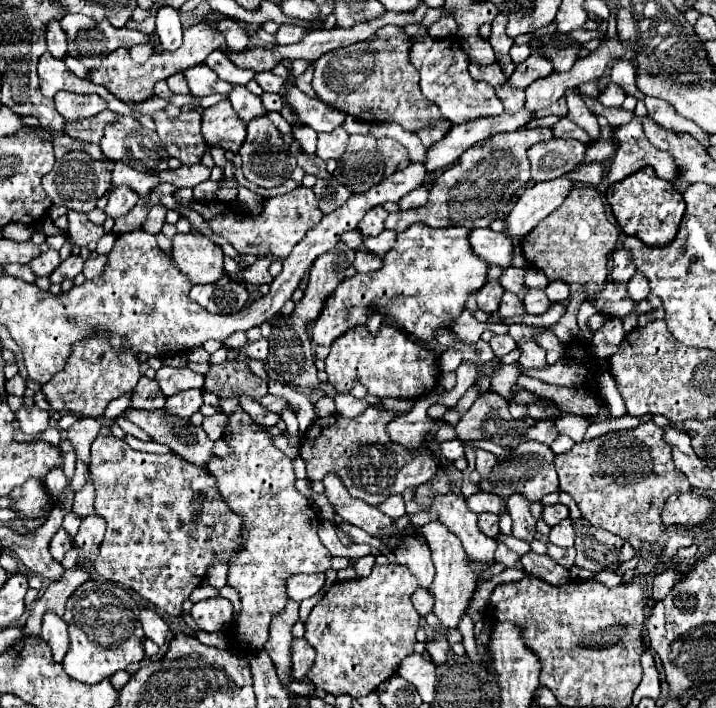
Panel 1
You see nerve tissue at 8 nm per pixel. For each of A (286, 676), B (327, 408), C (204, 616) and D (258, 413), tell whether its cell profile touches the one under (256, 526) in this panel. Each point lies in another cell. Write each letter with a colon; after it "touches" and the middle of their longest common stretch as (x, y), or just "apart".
A: touches (271, 620)
B: apart
C: touches (231, 621)
D: touches (251, 418)

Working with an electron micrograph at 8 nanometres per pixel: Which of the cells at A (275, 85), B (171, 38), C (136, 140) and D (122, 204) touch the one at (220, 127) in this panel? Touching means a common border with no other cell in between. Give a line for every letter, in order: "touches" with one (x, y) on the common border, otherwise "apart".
A: apart
B: apart
C: apart
D: apart

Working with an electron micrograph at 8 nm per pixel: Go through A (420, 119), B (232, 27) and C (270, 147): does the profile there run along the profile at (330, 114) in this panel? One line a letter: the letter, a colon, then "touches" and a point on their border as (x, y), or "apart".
A: touches (329, 105)
B: apart
C: apart

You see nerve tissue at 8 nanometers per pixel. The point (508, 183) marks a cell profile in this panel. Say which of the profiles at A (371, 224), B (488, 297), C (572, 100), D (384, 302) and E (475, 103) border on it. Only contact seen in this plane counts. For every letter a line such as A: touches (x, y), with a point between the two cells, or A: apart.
A: touches (384, 221)
B: apart
C: apart
D: touches (434, 227)
E: apart

